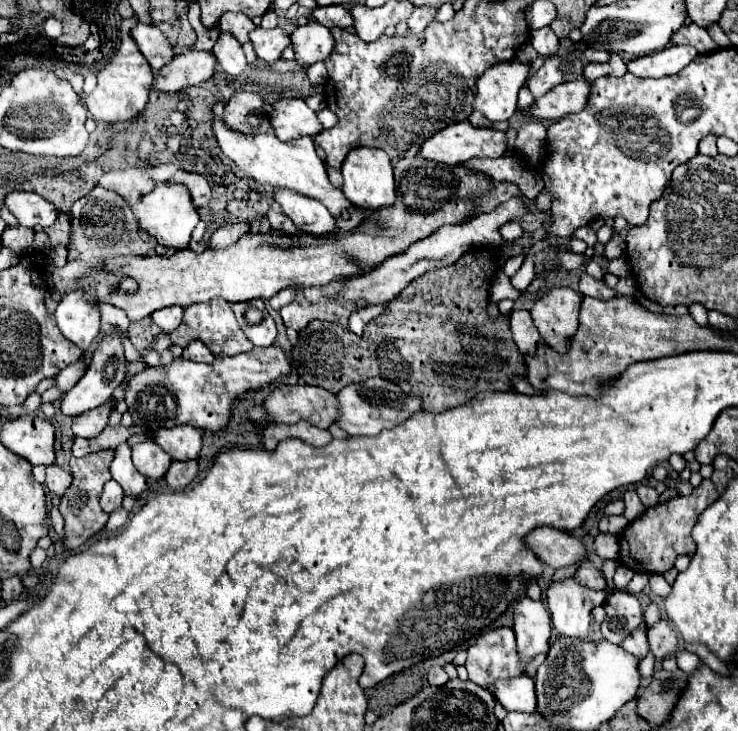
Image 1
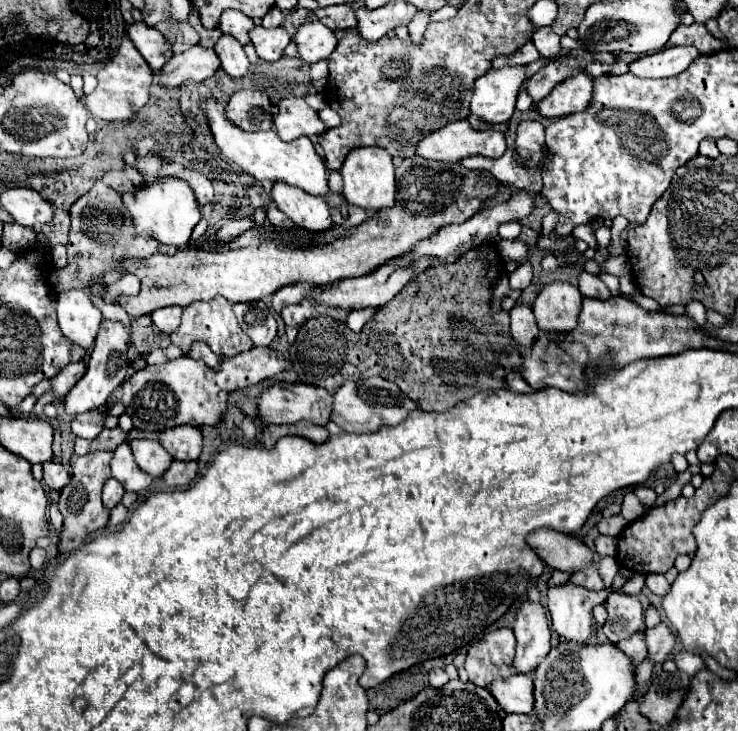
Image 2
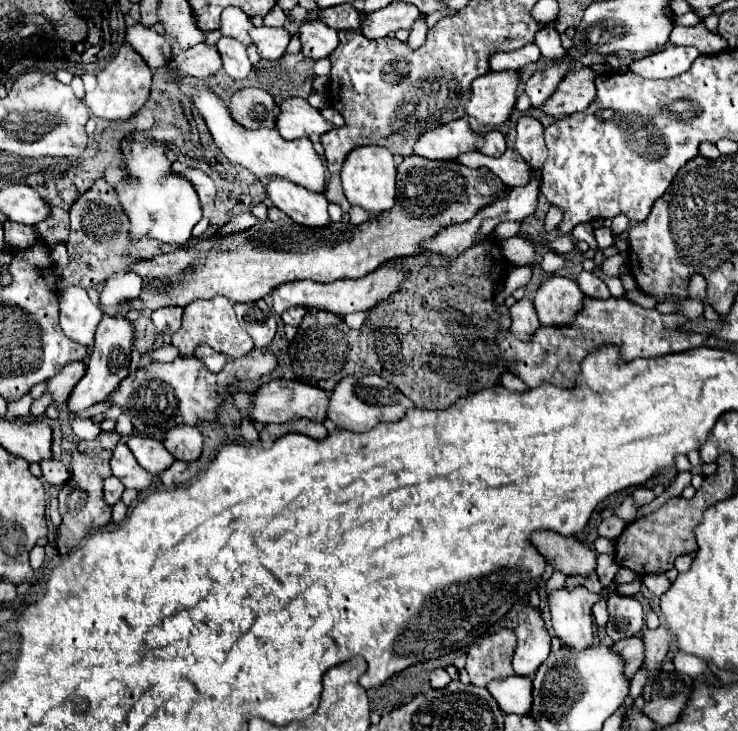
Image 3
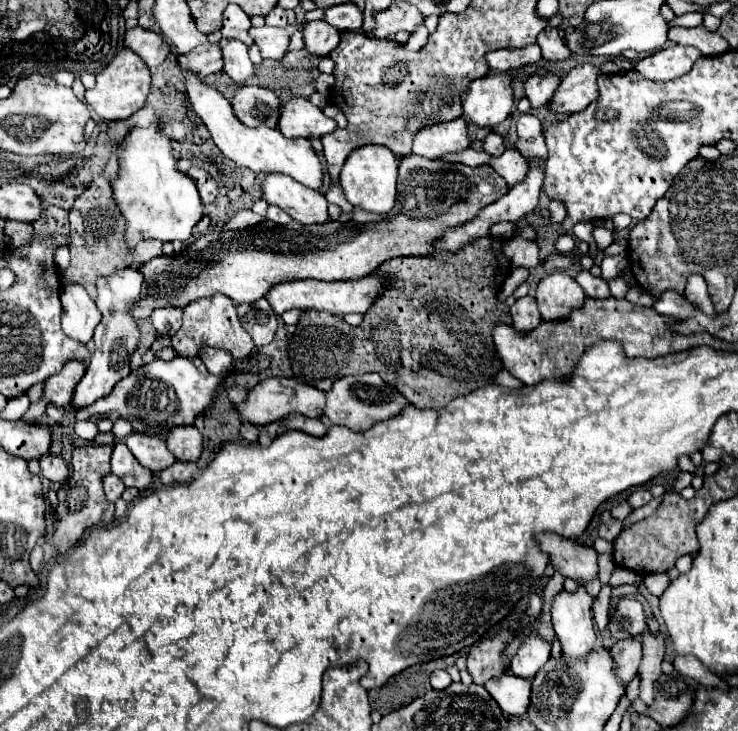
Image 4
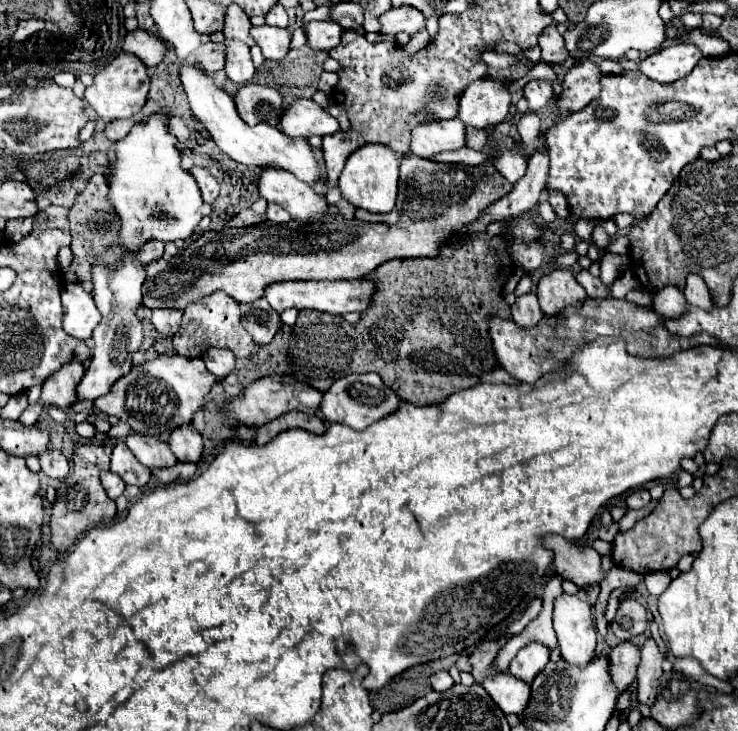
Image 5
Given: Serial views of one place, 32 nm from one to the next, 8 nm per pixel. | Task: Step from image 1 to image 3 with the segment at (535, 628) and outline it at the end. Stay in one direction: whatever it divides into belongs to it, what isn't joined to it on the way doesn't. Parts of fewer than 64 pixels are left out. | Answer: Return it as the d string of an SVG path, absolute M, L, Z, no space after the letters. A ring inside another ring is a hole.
M526 604L518 614L518 624L514 628L514 634L518 638L512 660L514 672L530 676L550 654L550 634L542 618L542 610Z

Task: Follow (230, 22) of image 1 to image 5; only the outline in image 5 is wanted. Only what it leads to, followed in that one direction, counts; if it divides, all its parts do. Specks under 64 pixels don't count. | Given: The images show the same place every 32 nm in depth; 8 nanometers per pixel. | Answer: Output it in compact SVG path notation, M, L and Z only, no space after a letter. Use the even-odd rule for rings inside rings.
M236 4L228 6L226 10L226 16L224 16L224 38L232 38L232 40L242 40L244 44L248 46L254 46L254 38L250 36L250 18L244 14L244 10Z

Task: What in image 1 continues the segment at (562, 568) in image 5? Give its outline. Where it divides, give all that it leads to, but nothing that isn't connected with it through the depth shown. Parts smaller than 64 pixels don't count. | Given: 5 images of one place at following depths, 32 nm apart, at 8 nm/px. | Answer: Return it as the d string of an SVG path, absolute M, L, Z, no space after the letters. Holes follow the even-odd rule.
M540 526L524 536L524 546L534 550L534 554L552 568L566 568L588 558L586 548L578 538L548 526Z

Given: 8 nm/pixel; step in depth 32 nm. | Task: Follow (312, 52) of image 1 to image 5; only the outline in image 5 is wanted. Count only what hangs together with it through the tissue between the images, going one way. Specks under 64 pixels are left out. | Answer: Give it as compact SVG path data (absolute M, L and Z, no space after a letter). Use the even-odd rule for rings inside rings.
M308 22L304 26L304 32L306 32L306 42L312 50L328 52L340 42L340 34L344 30L340 30L340 26L336 26L334 22Z

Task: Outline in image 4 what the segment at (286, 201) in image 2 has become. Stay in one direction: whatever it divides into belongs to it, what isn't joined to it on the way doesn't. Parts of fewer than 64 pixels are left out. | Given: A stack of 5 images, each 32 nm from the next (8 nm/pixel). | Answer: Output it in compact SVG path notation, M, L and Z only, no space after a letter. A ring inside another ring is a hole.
M266 174L264 182L264 200L282 208L300 224L324 224L328 222L328 202L324 194L308 190L286 178L284 174Z

